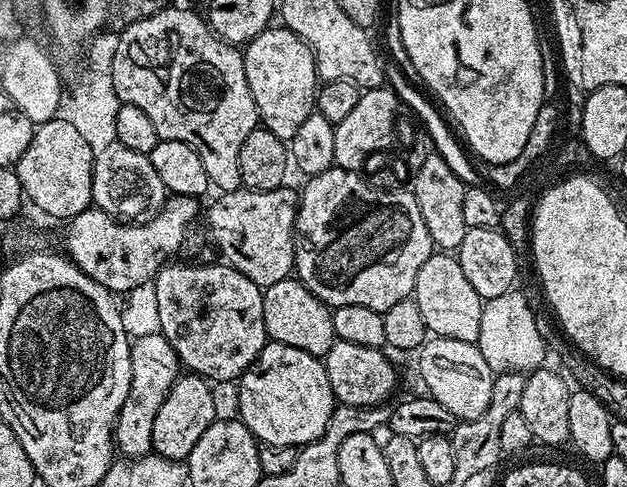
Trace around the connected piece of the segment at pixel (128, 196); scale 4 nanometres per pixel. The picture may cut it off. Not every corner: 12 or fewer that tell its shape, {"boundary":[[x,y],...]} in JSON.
{"boundary":[[95,153],[93,204],[143,225],[168,201],[149,156]]}

